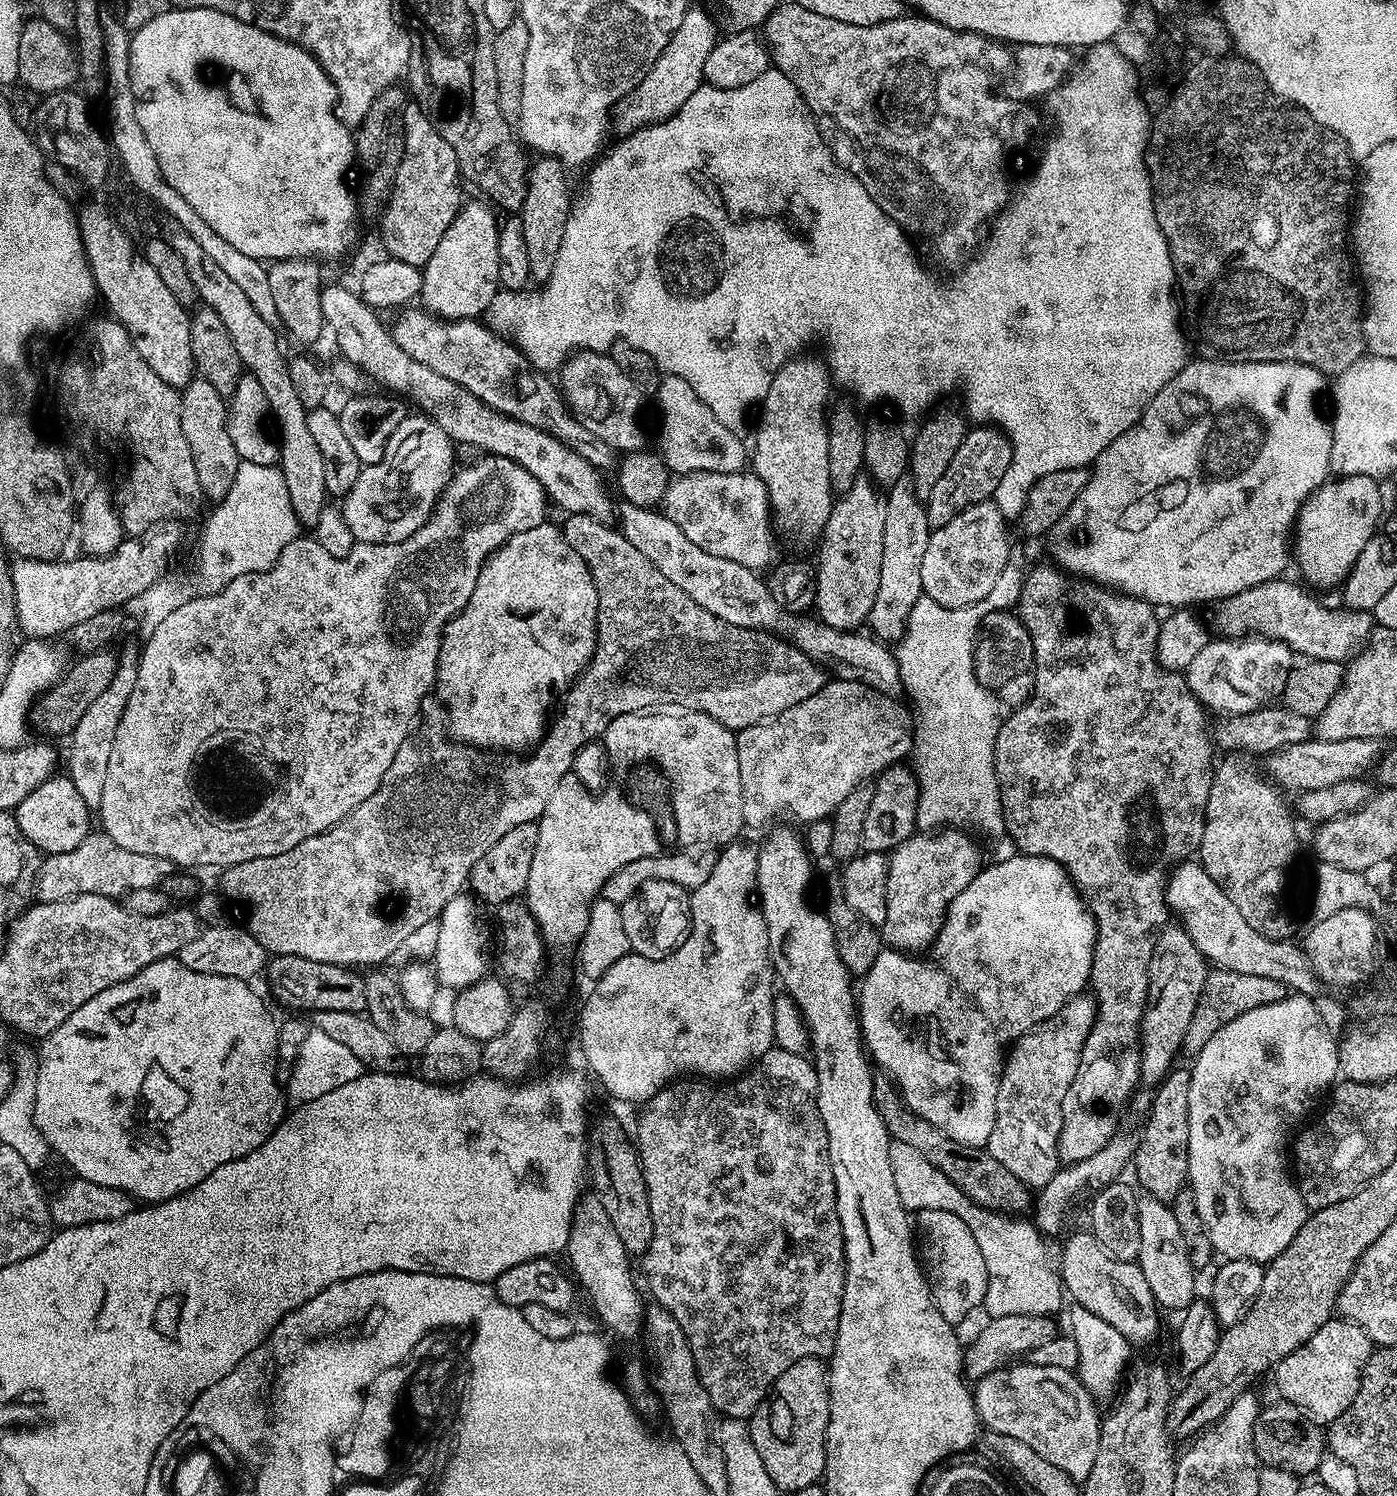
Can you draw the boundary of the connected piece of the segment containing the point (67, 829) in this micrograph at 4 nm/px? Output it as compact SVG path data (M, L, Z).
M56 774L50 780L42 782L14 809L18 826L22 826L22 834L26 834L26 838L30 838L30 842L34 842L34 846L44 854L62 854L66 850L74 850L74 846L81 844L90 831L88 812L90 805L82 798L82 794L78 794L74 782L64 774Z

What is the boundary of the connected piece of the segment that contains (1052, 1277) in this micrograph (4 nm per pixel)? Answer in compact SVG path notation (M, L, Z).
M891 1141L890 1171L894 1173L898 1198L909 1213L950 1210L950 1214L958 1214L958 1218L970 1226L970 1234L974 1234L974 1242L978 1242L978 1250L982 1250L982 1258L986 1262L988 1281L982 1308L988 1311L989 1317L1056 1314L1052 1312L1059 1310L1060 1303L1066 1300L1066 1292L1053 1257L1051 1260L1044 1249L1042 1233L1031 1219L1013 1218L974 1203L969 1196L962 1194L962 1190L958 1190L958 1186L954 1186L954 1182L950 1182L950 1178L946 1178L946 1174L942 1174L942 1170L938 1170L938 1166L930 1166L930 1162L926 1162L918 1150L906 1146L906 1142Z

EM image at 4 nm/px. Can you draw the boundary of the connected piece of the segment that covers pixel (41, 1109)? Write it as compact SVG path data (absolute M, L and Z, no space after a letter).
M178 958L159 960L142 970L138 970L138 974L134 974L114 986L110 986L110 990L102 990L102 994L94 994L94 998L90 998L90 1002L78 1006L78 1010L74 1010L74 1014L70 1014L70 1018L66 1018L66 1022L62 1022L62 1026L58 1026L49 1036L45 1036L39 1041L40 1048L38 1047L38 1059L36 1061L36 1089L34 1090L34 1122L38 1126L38 1130L42 1130L42 1138L46 1138L49 1149L55 1155L57 1152L72 1167L73 1173L71 1175L73 1177L80 1177L85 1179L86 1182L97 1183L98 1186L113 1187L114 1190L127 1192L133 1201L136 1202L160 1204L164 1200L174 1198L178 1194L182 1194L186 1190L198 1186L198 1182L202 1182L207 1176L214 1174L214 1170L218 1170L218 1166L226 1166L226 1162L234 1162L238 1158L242 1158L246 1154L250 1154L254 1150L261 1148L266 1142L266 1138L270 1138L272 1131L284 1119L286 1115L286 1107L284 1108L286 1100L282 1095L281 1085L276 1083L276 1029L278 1027L278 1020L275 1020L268 1013L267 1006L260 1001L259 994L251 988L252 986L247 980L226 978L222 974L198 974L186 967Z

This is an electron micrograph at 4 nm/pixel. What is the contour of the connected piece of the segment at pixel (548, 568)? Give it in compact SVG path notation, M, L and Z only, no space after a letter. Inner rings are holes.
M545 522L511 536L498 551L493 552L485 560L484 566L478 574L478 586L474 586L474 594L470 594L470 602L444 627L444 641L440 644L434 692L444 706L446 723L452 739L458 740L462 744L468 744L472 748L491 750L496 754L520 754L525 750L535 748L546 731L546 721L553 711L552 699L555 698L556 692L557 696L563 693L584 671L590 658L596 653L597 618L598 590L594 586L594 578L590 574L586 562L582 562L578 550L574 550L574 546L570 546L570 542L566 542L563 531L557 525L555 528L551 522Z

